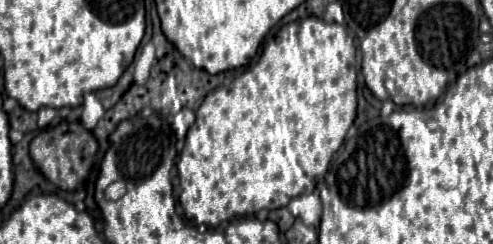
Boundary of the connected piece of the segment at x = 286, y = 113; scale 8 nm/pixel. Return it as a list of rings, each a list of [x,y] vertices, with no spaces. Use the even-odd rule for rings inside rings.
[[[310,16],[310,18],[300,19],[281,27],[274,42],[270,42],[264,48],[260,60],[252,68],[248,68],[244,74],[234,78],[228,88],[218,88],[210,92],[200,104],[200,108],[196,110],[196,122],[188,130],[188,142],[180,154],[180,162],[176,164],[178,178],[180,178],[180,205],[184,208],[184,216],[194,224],[206,224],[206,226],[218,228],[222,222],[232,220],[234,216],[250,216],[262,208],[276,210],[276,208],[286,206],[294,196],[314,192],[318,178],[326,174],[334,152],[338,152],[338,148],[342,146],[346,132],[356,118],[356,106],[358,106],[356,68],[350,68],[354,62],[354,56],[356,56],[354,40],[348,36],[348,32],[340,24],[328,24],[316,16]]]

